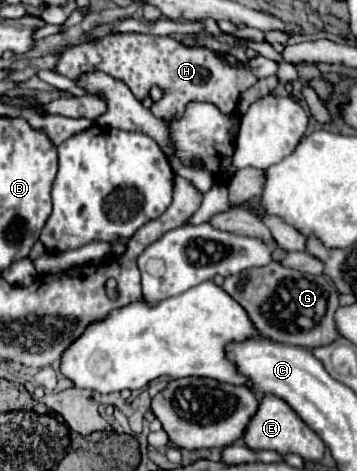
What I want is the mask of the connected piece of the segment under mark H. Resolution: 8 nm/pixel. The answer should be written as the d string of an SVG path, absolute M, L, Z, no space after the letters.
M115 33L93 43L77 45L65 51L57 65L55 73L65 75L73 81L79 79L81 73L103 71L109 73L113 79L123 81L137 99L149 97L153 85L157 85L165 95L161 101L156 101L150 111L159 118L166 120L180 119L185 113L187 103L213 103L223 115L235 111L237 101L243 91L257 83L255 73L249 67L249 59L243 45L235 45L229 55L233 55L239 63L229 65L223 57L207 47L187 47L173 37L161 35L141 35L141 33Z

